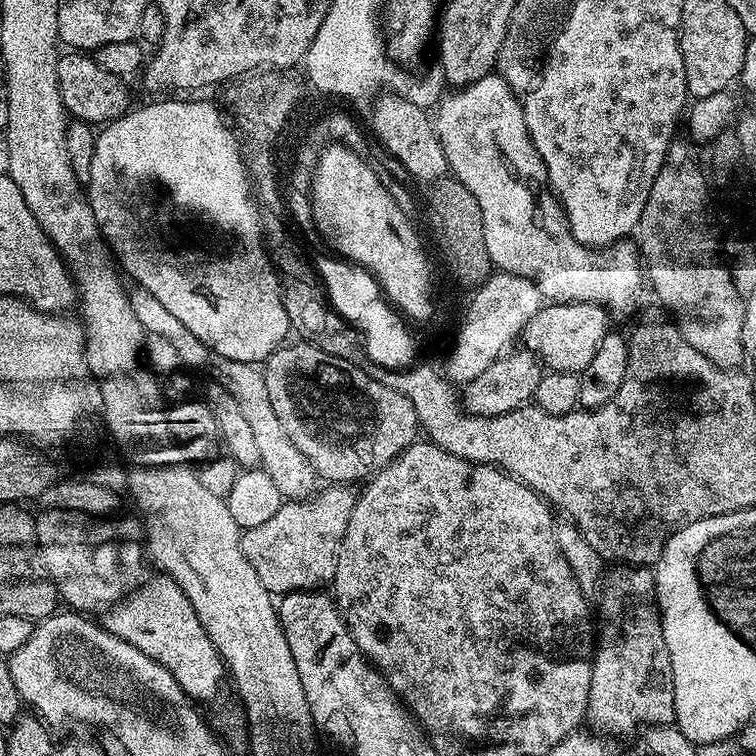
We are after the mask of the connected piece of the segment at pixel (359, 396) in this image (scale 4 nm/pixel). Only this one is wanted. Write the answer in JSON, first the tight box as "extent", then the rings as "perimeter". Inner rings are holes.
{"extent":[262,343,417,486],"perimeter":[[[295,343],[280,347],[262,365],[270,404],[279,425],[309,460],[321,481],[328,480],[324,482],[336,486],[351,485],[351,480],[367,481],[417,439],[416,411],[410,398],[398,394],[398,390],[390,390],[390,386],[382,386],[382,382],[374,382],[370,374],[342,358],[334,358],[334,354],[326,354],[312,344]]]}

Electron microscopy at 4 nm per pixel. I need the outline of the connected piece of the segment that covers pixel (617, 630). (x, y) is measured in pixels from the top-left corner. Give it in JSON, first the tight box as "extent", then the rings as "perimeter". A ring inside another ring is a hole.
{"extent":[587,564,676,737],"perimeter":[[[622,564],[605,575],[598,593],[598,639],[594,644],[592,678],[588,699],[587,723],[595,731],[609,737],[624,736],[641,726],[668,726],[676,719],[674,710],[674,678],[670,666],[670,650],[666,650],[666,638],[656,606],[656,574],[651,567]]]}

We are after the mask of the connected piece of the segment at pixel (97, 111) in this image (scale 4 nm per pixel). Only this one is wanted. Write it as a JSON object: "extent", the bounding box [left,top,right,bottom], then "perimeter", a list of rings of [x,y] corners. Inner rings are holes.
{"extent":[57,50,133,126],"perimeter":[[[68,50],[57,59],[58,90],[62,94],[64,110],[72,120],[80,120],[84,124],[103,126],[111,124],[125,112],[129,111],[133,103],[128,93],[125,77],[110,74],[110,70],[102,70],[98,62],[91,55],[80,50]]]}

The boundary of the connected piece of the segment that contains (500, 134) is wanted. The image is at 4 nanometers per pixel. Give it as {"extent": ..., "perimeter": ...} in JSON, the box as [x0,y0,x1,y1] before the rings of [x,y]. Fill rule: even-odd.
{"extent":[434,74,642,313],"perimeter":[[[489,74],[478,78],[478,82],[470,82],[469,84],[457,87],[455,90],[452,90],[449,96],[442,97],[440,105],[437,106],[436,112],[434,111],[434,127],[438,138],[442,142],[442,150],[446,154],[449,173],[458,182],[462,182],[462,186],[466,186],[466,190],[470,190],[470,194],[474,194],[474,198],[478,198],[478,210],[482,210],[482,230],[484,231],[488,258],[499,271],[511,272],[514,275],[524,276],[532,280],[544,298],[557,304],[599,304],[615,313],[614,311],[626,311],[635,302],[636,295],[640,292],[640,276],[642,280],[642,260],[637,255],[637,245],[629,242],[627,239],[623,239],[616,241],[615,244],[609,244],[607,248],[597,250],[595,248],[588,248],[585,244],[579,244],[572,237],[572,232],[568,228],[568,222],[564,219],[564,207],[560,205],[560,201],[556,199],[556,195],[553,194],[551,188],[546,183],[548,179],[546,166],[542,162],[538,150],[533,146],[530,134],[526,130],[526,118],[524,117],[524,105],[521,97],[510,90],[508,83],[499,74]]]}

